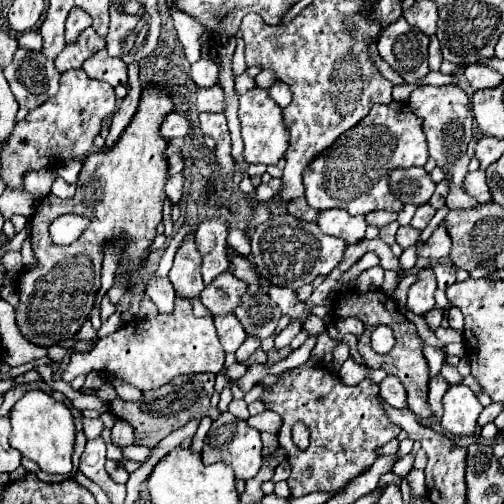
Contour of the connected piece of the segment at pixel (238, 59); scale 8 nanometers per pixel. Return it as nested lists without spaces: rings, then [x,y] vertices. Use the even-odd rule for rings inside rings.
[[[240,31],[235,34],[237,40],[236,54],[234,54],[234,75],[238,76],[246,72],[246,62],[244,58],[244,42],[241,37]]]

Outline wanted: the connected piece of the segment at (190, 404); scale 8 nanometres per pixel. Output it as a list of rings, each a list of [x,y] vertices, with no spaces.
[[[206,374],[178,376],[176,380],[170,380],[168,384],[164,384],[164,388],[142,392],[140,400],[126,402],[126,400],[114,398],[108,408],[116,418],[126,420],[134,428],[134,444],[154,448],[172,430],[182,428],[192,418],[200,418],[200,410],[204,410],[204,398],[206,398],[204,386],[206,386]]]

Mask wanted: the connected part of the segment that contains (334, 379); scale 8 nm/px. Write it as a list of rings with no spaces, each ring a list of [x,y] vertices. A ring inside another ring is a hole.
[[[316,358],[306,364],[280,374],[282,378],[268,386],[268,392],[260,396],[266,410],[276,410],[282,416],[282,428],[278,434],[280,446],[288,452],[292,474],[288,486],[292,496],[310,492],[340,492],[352,478],[366,472],[376,456],[376,448],[394,440],[402,428],[392,424],[378,400],[380,386],[372,380],[362,380],[356,386],[346,386],[336,374],[320,366]],[[304,422],[310,428],[310,446],[300,450],[292,442],[292,424]]]

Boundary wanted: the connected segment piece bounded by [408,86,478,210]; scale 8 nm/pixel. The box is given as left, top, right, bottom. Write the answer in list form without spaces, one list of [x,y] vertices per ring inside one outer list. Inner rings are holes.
[[[422,86],[416,88],[408,100],[412,112],[424,120],[424,134],[428,138],[430,156],[436,160],[436,166],[444,170],[450,182],[448,196],[446,196],[446,208],[448,210],[468,210],[476,208],[478,202],[464,190],[464,180],[468,176],[468,164],[470,156],[464,154],[468,148],[468,142],[472,140],[472,106],[470,98],[460,86]]]

